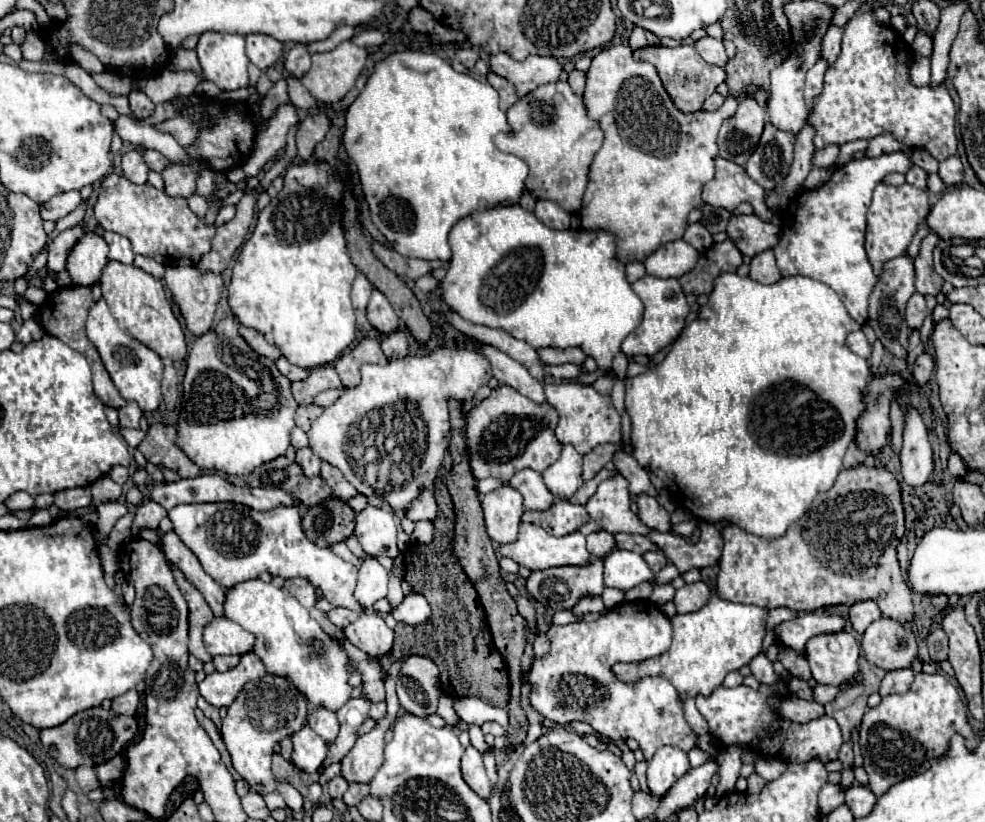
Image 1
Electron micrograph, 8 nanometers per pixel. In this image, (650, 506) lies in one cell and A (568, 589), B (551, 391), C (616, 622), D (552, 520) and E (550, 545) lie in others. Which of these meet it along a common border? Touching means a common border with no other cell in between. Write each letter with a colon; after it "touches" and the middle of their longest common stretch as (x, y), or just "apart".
A: apart
B: apart
C: apart
D: apart
E: apart

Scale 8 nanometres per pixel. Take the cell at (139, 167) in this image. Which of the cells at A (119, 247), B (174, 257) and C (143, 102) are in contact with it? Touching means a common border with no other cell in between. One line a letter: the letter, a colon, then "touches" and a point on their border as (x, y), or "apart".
A: apart
B: touches (131, 180)
C: apart

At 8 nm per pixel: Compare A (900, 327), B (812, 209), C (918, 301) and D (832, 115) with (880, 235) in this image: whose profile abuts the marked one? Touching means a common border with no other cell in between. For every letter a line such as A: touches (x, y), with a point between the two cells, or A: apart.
A: touches (889, 260)
B: touches (866, 228)
C: apart
D: apart

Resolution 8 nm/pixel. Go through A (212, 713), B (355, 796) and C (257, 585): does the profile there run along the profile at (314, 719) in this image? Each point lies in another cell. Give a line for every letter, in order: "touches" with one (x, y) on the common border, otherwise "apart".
A: apart
B: apart
C: touches (325, 707)

